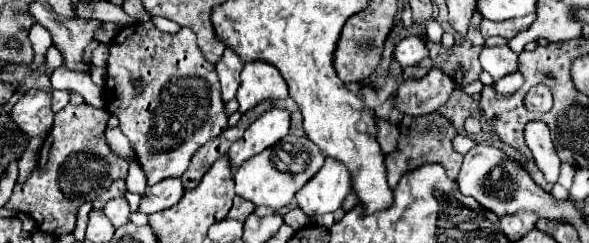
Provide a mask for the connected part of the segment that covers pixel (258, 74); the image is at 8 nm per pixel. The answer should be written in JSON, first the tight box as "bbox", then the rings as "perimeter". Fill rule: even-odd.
{"bbox":[238,60,288,112],"perimeter":[[[252,60],[246,62],[242,68],[242,84],[238,88],[238,104],[240,112],[246,112],[254,108],[262,100],[278,100],[288,96],[288,86],[284,84],[284,78],[272,64],[264,60]]]}

